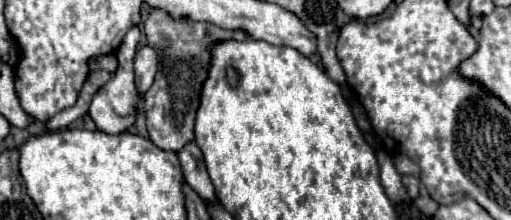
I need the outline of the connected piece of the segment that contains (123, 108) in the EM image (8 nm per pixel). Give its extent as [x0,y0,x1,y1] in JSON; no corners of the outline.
[88,26,140,134]

